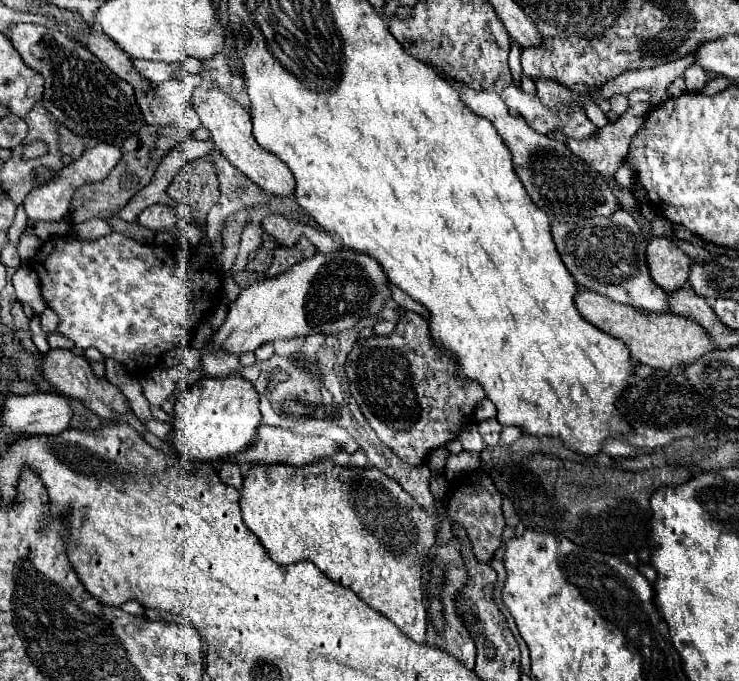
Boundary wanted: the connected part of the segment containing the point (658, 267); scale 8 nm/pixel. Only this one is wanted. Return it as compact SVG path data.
M649 238L647 242L647 268L651 280L665 292L675 292L685 286L691 260L675 244L665 238Z

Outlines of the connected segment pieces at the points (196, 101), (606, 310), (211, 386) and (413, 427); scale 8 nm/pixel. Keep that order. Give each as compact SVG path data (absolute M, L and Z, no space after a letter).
M197 86L193 90L193 108L201 120L201 126L207 128L211 140L215 142L215 148L235 166L239 168L251 182L255 182L257 186L261 186L267 194L273 196L291 196L293 188L295 188L295 180L291 170L287 170L287 166L275 158L273 154L269 154L267 150L263 150L257 140L251 134L251 116L249 112L235 102L229 94L225 94L219 88L201 88Z
M579 290L579 294L575 296L575 306L589 324L593 324L595 328L613 338L623 340L631 350L631 360L637 364L675 370L681 364L691 364L695 358L703 356L705 352L715 350L715 344L711 342L711 338L707 338L707 332L695 320L685 316L677 316L671 312L663 314L647 312L643 308L633 308L627 304L613 302L611 298L591 290Z
M231 374L227 378L209 378L207 376L207 378L201 378L197 384L193 384L191 390L185 390L185 392L178 394L175 416L171 421L175 426L173 444L189 460L209 462L209 460L217 460L223 456L233 456L233 454L247 450L255 442L259 422L261 422L259 396L249 380L243 380L239 374Z
M411 310L401 314L397 328L389 336L359 340L349 354L345 372L349 376L351 394L377 438L407 464L423 464L431 450L455 440L461 426L473 420L475 406L485 398L483 386L475 380L459 376L455 354L445 348L441 350L429 336L429 322Z

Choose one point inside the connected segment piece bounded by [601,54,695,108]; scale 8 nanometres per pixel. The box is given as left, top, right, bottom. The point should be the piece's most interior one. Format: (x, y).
(656, 80)

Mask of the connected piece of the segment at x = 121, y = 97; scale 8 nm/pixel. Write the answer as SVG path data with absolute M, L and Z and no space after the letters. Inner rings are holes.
M11 24L7 28L7 40L15 46L25 64L45 78L45 94L41 102L61 126L81 138L117 144L123 138L137 134L139 126L143 126L143 116L131 86L121 78L115 78L95 54L69 40L63 32L37 24Z

